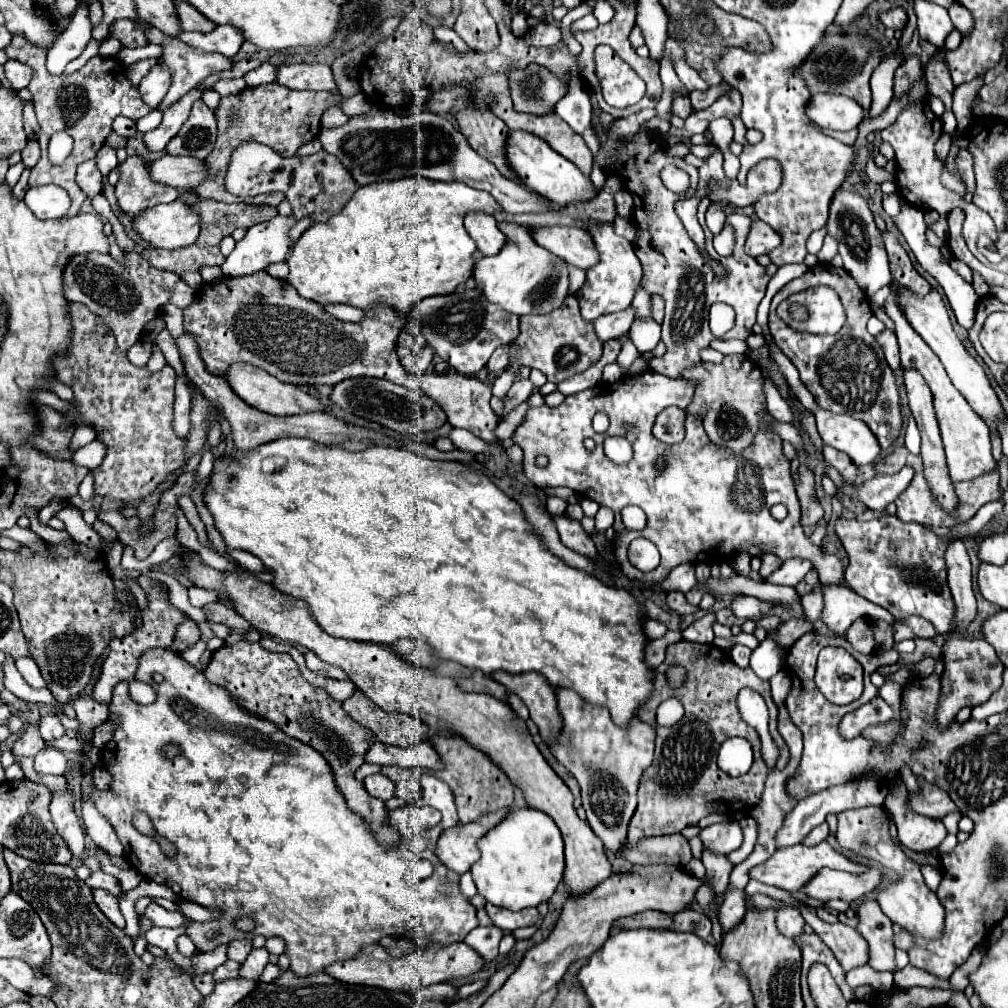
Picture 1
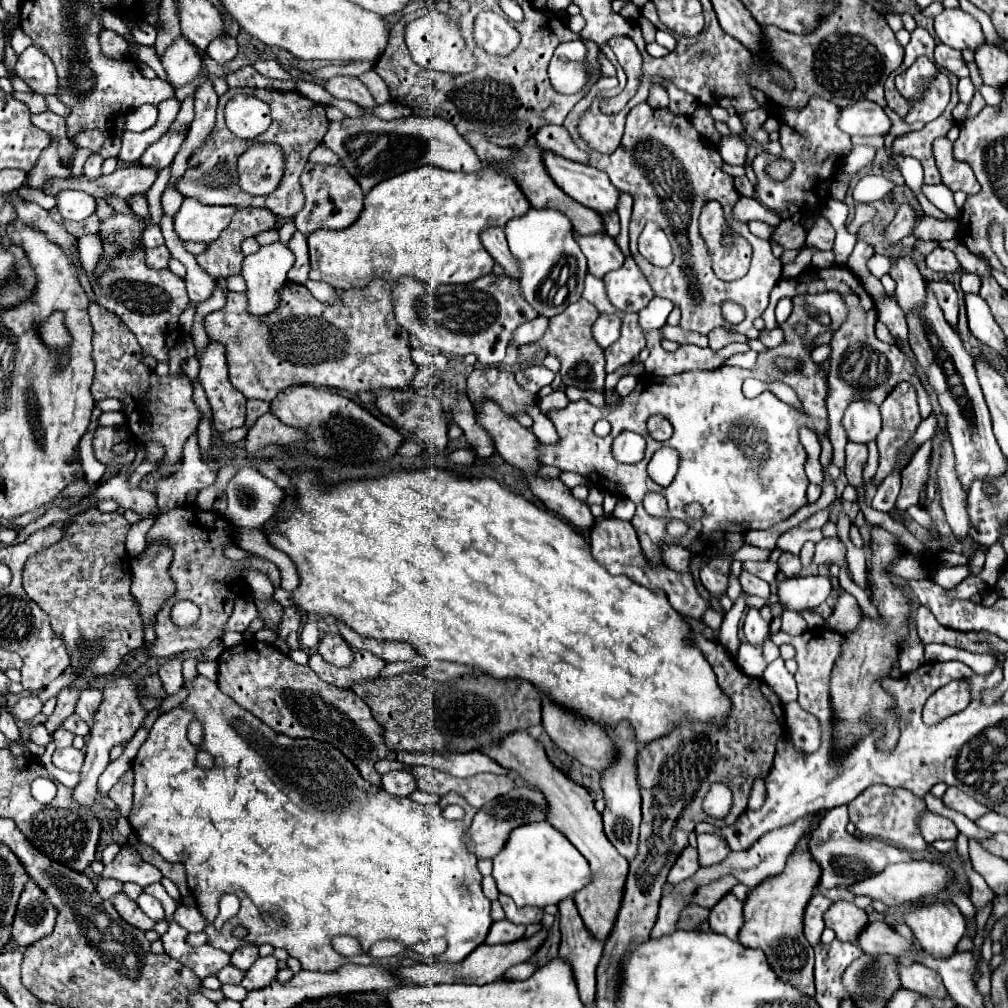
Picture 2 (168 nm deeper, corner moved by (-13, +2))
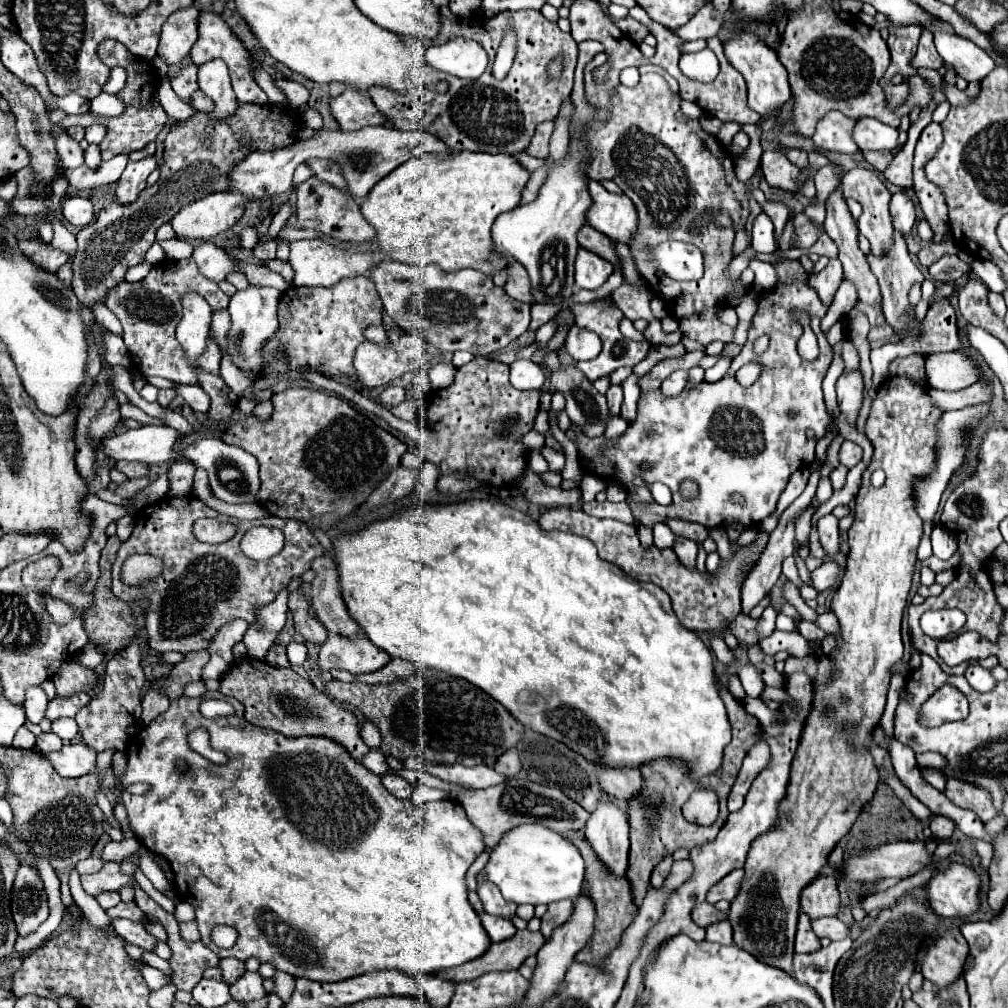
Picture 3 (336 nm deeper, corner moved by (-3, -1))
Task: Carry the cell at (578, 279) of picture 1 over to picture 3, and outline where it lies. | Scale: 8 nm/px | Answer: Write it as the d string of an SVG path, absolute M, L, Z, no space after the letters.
M609 301L573 305L571 311L575 313L575 325L577 325L577 327L587 327L589 331L597 333L599 339L601 339L601 343L603 343L603 349L601 349L601 353L599 353L595 359L575 363L575 367L577 367L589 381L595 381L595 379L599 379L599 377L605 377L605 375L613 373L613 371L619 369L619 367L633 367L633 365L637 365L639 361L643 361L643 359L647 357L647 353L649 353L649 349L651 349L651 343L649 343L649 341L639 343L639 341L633 341L633 339L623 337L621 331L619 331L619 327L617 327L617 323L621 321L623 315L621 315L619 309L609 307Z

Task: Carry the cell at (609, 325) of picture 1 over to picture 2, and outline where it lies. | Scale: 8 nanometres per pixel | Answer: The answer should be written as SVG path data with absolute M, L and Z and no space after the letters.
M603 314L597 318L593 326L595 342L601 344L601 348L611 346L619 338L619 332L621 332L621 320L617 314Z

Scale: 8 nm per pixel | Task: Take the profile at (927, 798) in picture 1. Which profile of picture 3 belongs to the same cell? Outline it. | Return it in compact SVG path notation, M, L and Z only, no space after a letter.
M949 779L945 795L959 807L975 811L983 823L997 817L997 809L993 807L991 793L985 787L961 781L961 779Z

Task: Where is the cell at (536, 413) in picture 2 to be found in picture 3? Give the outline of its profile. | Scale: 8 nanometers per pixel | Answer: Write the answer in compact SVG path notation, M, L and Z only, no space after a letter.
M543 447L541 453L543 453L545 461L549 463L549 471L553 471L553 473L561 473L563 471L563 467L565 467L565 455L563 453L553 451L549 447Z

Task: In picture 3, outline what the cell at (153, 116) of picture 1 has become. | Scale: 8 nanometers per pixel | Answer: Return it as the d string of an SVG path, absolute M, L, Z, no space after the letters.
M91 125L91 127L87 127L87 133L85 133L85 139L87 139L87 143L101 143L103 141L103 137L105 137L105 127L101 127L101 125Z

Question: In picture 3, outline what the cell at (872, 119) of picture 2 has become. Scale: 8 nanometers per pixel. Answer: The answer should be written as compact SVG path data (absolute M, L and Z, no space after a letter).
M857 119L853 139L861 151L895 151L899 147L897 129L875 119Z

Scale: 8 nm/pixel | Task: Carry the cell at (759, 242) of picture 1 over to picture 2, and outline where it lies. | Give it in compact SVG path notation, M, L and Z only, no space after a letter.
M781 220L781 224L773 230L771 242L779 244L783 250L799 250L805 244L805 228L795 224L793 220Z

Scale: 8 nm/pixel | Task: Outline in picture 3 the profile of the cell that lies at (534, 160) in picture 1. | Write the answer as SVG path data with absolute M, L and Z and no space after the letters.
M589 179L589 193L593 197L587 213L589 225L617 243L631 245L637 231L637 209L633 201L623 193L609 193L593 179Z

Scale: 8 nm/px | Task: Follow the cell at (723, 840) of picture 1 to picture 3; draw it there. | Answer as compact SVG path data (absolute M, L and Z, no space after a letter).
M685 859L685 861L677 861L677 863L673 863L671 873L667 875L667 879L663 881L663 885L661 885L659 889L661 889L661 891L673 891L673 889L679 887L685 879L689 879L691 873L693 873L693 869L691 869L689 859Z

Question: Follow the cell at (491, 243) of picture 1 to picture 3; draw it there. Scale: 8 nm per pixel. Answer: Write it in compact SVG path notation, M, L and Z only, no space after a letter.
M507 257L507 271L509 271L509 279L505 283L505 291L523 303L533 303L533 295L531 295L531 281L529 275L525 271L525 267L521 267L521 263L517 263L515 259Z

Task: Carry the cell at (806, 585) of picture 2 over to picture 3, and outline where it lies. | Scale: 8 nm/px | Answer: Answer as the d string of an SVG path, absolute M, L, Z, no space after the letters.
M827 559L821 567L817 567L813 573L811 573L811 579L813 579L813 587L821 593L821 591L827 591L829 587L835 585L837 577L839 577L839 571L841 571L841 565L835 561L835 559Z

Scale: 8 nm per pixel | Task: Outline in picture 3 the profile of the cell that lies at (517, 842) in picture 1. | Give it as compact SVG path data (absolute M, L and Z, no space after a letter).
M521 825L515 827L513 831L509 831L509 835L505 835L505 839L501 839L501 843L491 851L489 863L483 869L485 879L489 879L491 883L495 883L501 891L501 895L507 901L513 901L517 905L523 903L531 903L531 905L539 905L539 903L553 903L559 899L577 899L583 887L583 879L585 879L585 861L581 857L581 853L577 851L577 847L561 833L541 827L541 825Z

